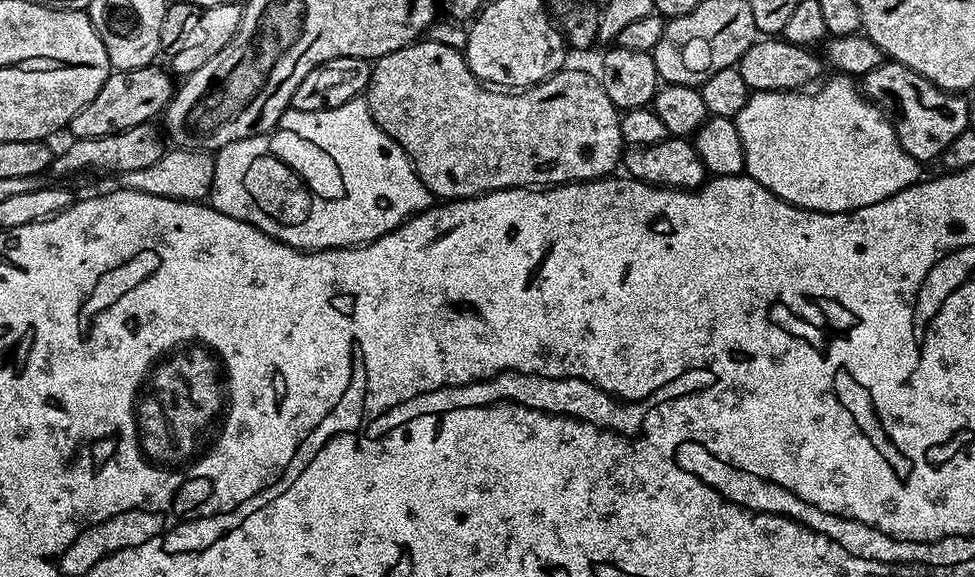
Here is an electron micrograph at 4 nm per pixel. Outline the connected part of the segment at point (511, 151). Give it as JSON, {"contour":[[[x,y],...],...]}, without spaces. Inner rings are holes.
{"contour":[[[421,38],[411,44],[407,44],[402,50],[394,50],[390,54],[380,57],[372,64],[372,78],[366,89],[368,109],[372,111],[374,122],[391,140],[396,140],[398,146],[408,156],[412,168],[418,174],[418,178],[428,187],[433,197],[441,201],[465,200],[471,196],[481,196],[487,192],[497,192],[503,188],[531,188],[533,186],[555,186],[558,184],[575,184],[582,180],[603,180],[617,171],[622,160],[622,153],[626,145],[620,129],[621,113],[614,102],[610,102],[610,94],[601,86],[599,79],[580,68],[565,67],[555,72],[549,80],[536,84],[533,88],[521,88],[519,90],[497,90],[479,80],[473,74],[465,60],[463,52],[454,50],[450,46],[442,46],[442,42],[434,42],[427,38]]]}

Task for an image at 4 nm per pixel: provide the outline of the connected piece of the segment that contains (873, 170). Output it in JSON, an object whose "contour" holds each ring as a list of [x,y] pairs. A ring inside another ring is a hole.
{"contour":[[[836,74],[833,77],[833,80],[825,79],[815,90],[752,92],[746,106],[742,106],[742,110],[734,118],[738,137],[741,139],[742,150],[744,151],[744,172],[746,175],[754,182],[766,186],[766,190],[770,190],[775,196],[782,198],[788,204],[793,204],[799,208],[808,208],[811,212],[854,212],[857,208],[870,206],[874,202],[882,202],[886,198],[898,194],[898,190],[917,183],[922,176],[922,173],[920,173],[921,161],[916,160],[910,154],[906,154],[906,150],[898,142],[896,131],[892,128],[892,121],[864,95],[858,87],[857,81],[843,74]]]}

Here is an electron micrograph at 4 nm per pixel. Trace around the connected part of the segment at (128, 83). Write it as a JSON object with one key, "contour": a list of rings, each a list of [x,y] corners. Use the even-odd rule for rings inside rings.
{"contour":[[[149,66],[129,72],[113,71],[106,78],[102,90],[98,90],[98,94],[94,94],[94,98],[86,102],[86,106],[82,106],[78,114],[74,114],[74,118],[66,126],[67,131],[72,131],[71,135],[81,140],[91,136],[118,134],[139,124],[155,121],[167,108],[174,91],[173,77],[156,67]]]}

